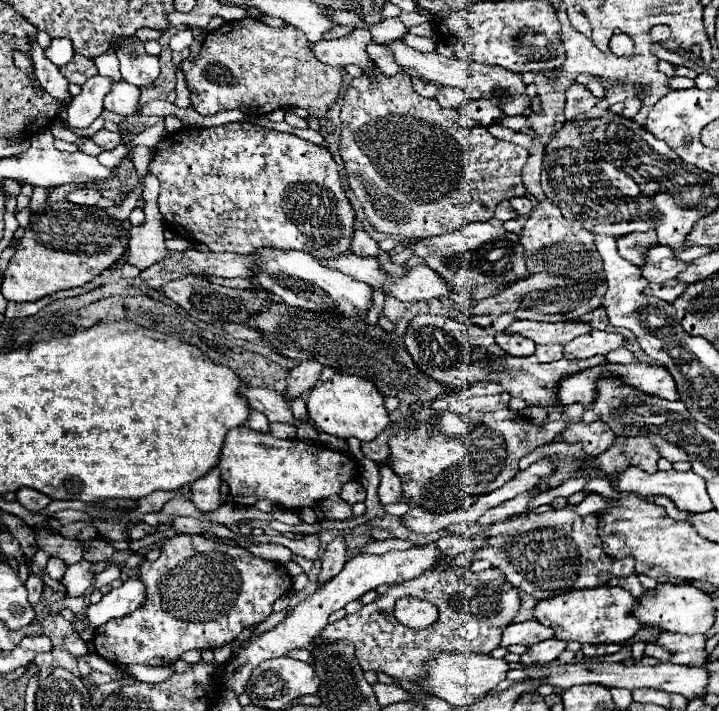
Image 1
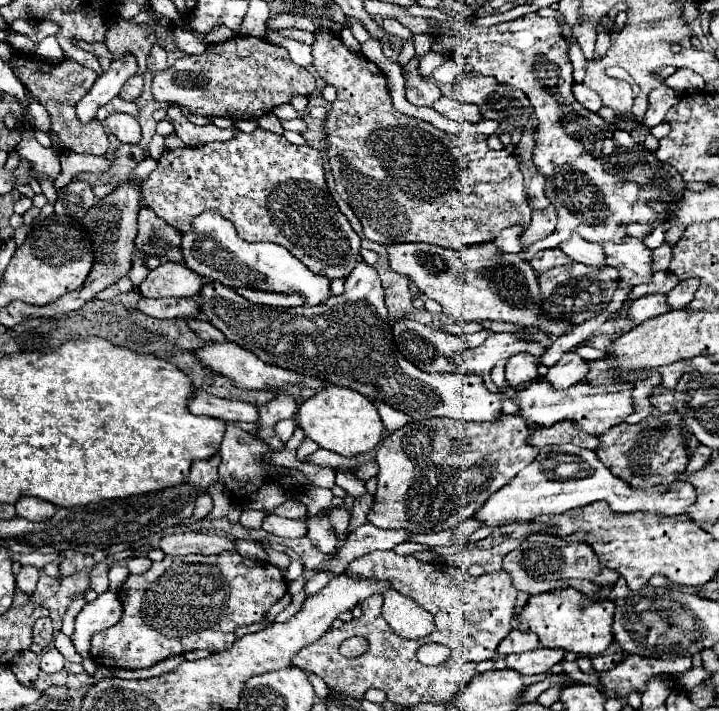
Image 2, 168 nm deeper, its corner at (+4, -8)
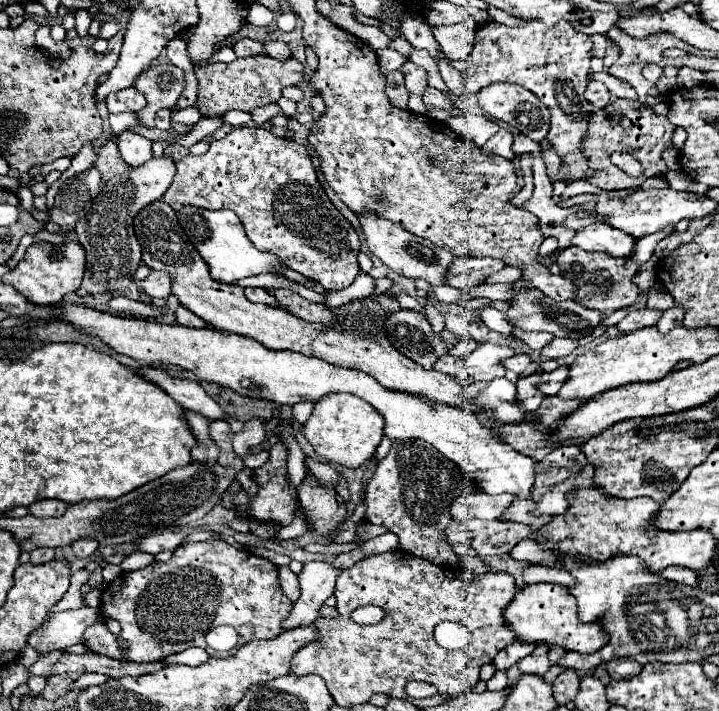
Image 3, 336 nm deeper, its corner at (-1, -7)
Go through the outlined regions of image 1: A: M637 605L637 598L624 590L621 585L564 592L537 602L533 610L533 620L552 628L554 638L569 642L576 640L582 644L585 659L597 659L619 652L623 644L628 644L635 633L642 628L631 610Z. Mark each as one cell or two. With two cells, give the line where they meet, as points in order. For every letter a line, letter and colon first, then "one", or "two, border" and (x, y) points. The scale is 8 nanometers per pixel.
A: two, border (582, 645), (584, 643), (611, 642), (621, 645)

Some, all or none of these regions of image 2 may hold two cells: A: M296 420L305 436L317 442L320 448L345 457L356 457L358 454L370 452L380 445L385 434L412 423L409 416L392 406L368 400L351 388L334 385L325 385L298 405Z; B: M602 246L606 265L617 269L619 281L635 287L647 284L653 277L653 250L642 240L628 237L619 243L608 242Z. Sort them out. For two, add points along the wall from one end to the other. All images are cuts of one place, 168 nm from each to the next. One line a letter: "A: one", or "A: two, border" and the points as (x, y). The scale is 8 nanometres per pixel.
A: two, border (374, 401), (374, 406), (385, 433)
B: one

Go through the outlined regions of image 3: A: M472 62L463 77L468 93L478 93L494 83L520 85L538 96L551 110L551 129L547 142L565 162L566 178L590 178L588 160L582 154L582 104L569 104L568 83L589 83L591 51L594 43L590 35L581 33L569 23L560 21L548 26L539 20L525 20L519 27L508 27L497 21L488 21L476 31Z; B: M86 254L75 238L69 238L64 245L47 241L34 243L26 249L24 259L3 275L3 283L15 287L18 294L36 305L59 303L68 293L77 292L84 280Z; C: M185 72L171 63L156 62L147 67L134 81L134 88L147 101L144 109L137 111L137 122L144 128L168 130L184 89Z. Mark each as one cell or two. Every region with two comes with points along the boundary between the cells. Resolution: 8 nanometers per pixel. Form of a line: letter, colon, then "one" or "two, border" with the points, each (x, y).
A: one
B: one
C: two, border (173, 111), (166, 107), (160, 108), (154, 116), (155, 127)

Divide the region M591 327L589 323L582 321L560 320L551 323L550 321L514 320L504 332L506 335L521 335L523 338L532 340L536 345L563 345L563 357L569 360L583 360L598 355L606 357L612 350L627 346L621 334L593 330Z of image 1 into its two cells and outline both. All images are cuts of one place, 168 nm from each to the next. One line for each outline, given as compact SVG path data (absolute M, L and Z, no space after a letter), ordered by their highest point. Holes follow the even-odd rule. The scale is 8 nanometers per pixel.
M514 320L505 329L506 335L521 335L536 345L564 345L578 336L590 332L592 326L582 321L531 321Z
M591 329L585 335L564 344L563 357L569 360L583 360L598 355L606 357L612 350L626 346L621 334Z

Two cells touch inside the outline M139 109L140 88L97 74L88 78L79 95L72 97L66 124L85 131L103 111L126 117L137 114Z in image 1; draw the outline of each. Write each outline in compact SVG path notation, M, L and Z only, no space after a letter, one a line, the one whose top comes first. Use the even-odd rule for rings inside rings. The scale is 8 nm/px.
M97 74L88 78L79 95L67 107L66 124L85 131L104 111L104 99L112 89L112 78Z
M113 81L112 89L104 99L104 111L115 112L121 117L133 116L141 109L140 88L125 81Z

